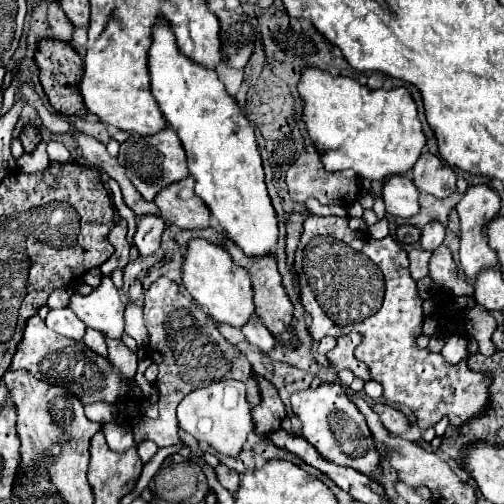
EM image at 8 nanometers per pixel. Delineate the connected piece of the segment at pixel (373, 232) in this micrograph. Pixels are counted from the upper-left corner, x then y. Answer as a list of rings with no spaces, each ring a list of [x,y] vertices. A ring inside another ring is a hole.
[[[384,218],[384,220],[378,220],[374,226],[370,226],[368,232],[370,232],[370,236],[376,238],[376,240],[386,238],[386,236],[388,236],[388,222],[386,222],[386,218]]]

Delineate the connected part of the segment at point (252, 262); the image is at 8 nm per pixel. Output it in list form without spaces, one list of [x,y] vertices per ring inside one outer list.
[[[224,236],[224,246],[226,250],[230,252],[232,260],[236,264],[240,264],[242,268],[246,268],[246,272],[250,274],[250,280],[252,280],[252,290],[254,290],[254,306],[256,306],[256,314],[258,318],[262,320],[262,324],[278,338],[278,340],[284,340],[284,342],[292,342],[294,340],[294,334],[290,330],[290,322],[292,322],[292,304],[284,292],[284,286],[282,286],[282,280],[280,280],[280,274],[278,274],[278,268],[276,268],[276,260],[274,260],[274,254],[266,254],[266,256],[256,256],[256,258],[250,258],[250,256],[244,256],[244,252]]]

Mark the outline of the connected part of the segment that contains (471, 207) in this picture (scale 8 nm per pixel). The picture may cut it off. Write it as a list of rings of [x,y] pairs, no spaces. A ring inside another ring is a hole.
[[[478,184],[478,186],[470,186],[468,192],[462,196],[462,200],[456,204],[458,216],[460,216],[460,264],[462,270],[466,274],[468,280],[474,280],[474,276],[490,264],[498,262],[498,254],[496,250],[492,250],[488,246],[488,226],[490,222],[498,216],[500,210],[500,198],[498,194],[486,186],[486,184]]]

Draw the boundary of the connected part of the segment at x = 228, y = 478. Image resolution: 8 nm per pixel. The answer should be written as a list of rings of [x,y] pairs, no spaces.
[[[218,464],[216,466],[216,478],[218,478],[220,484],[224,484],[224,488],[230,494],[234,494],[238,490],[238,472],[236,470],[232,470],[232,468],[224,466],[224,464]]]

